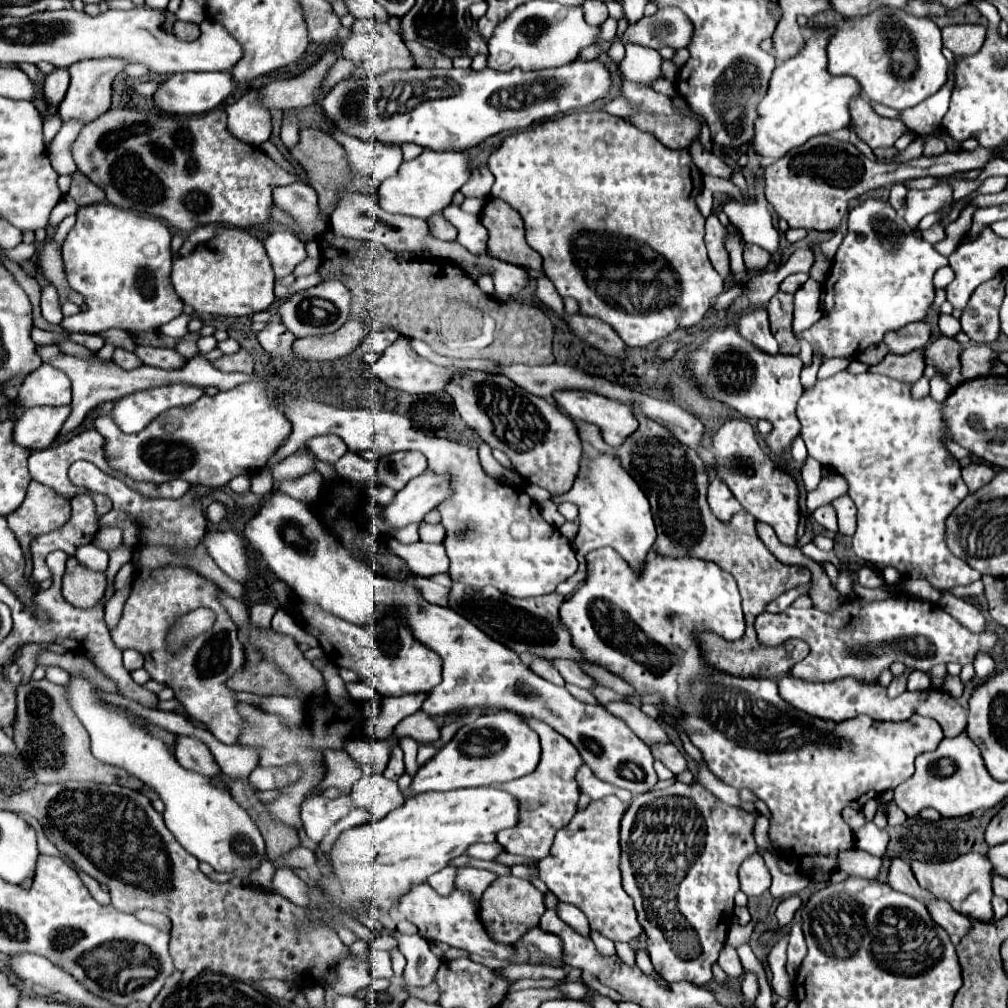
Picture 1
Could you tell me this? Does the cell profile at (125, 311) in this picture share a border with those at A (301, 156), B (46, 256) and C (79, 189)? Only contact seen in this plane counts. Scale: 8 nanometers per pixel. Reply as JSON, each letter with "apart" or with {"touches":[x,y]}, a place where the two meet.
{"A":"apart","B":{"touches":[65,270]},"C":{"touches":[92,203]}}

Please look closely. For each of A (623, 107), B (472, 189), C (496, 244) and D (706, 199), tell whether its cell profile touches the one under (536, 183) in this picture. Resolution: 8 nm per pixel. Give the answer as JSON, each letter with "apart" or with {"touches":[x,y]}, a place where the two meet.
{"A":{"touches":[611,114]},"B":{"touches":[493,177]},"C":{"touches":[523,225]},"D":{"touches":[697,206]}}

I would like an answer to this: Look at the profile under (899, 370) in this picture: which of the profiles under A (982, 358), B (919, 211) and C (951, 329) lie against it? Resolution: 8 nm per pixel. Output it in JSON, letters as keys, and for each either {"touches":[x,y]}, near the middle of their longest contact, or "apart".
{"A":"apart","B":"apart","C":"apart"}

